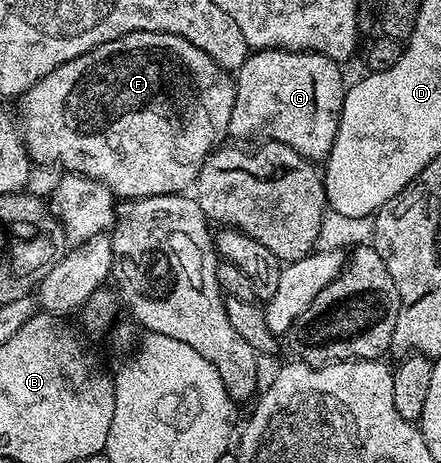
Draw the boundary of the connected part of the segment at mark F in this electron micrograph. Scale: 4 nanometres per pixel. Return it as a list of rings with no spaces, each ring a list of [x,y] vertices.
[[[131,32],[125,36],[115,36],[110,42],[50,70],[50,74],[46,74],[37,84],[25,90],[18,100],[20,112],[24,115],[22,118],[19,117],[18,127],[24,138],[24,148],[35,163],[59,166],[65,173],[76,173],[100,181],[121,201],[147,196],[175,196],[195,185],[196,176],[204,161],[221,147],[223,140],[220,139],[228,136],[235,93],[236,81],[233,73],[218,66],[218,62],[214,62],[214,58],[206,54],[206,50],[198,50],[194,42],[186,42],[186,38],[165,32]]]

